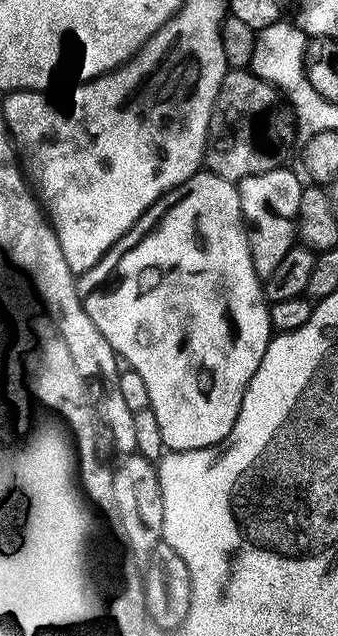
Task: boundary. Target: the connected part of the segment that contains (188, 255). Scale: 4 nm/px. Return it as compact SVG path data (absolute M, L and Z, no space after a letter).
M199 171L192 174L186 182L176 186L175 189L168 190L160 200L152 203L143 211L142 216L131 227L130 232L125 233L110 248L108 259L101 262L100 269L106 273L110 273L114 269L115 281L111 285L104 286L103 289L92 290L87 297L85 294L86 314L88 319L92 319L92 323L96 323L100 335L104 335L104 339L113 347L115 354L129 368L135 369L140 375L150 400L148 408L155 413L156 423L159 424L163 446L170 451L208 449L221 446L229 437L232 427L236 423L246 387L258 369L258 365L262 361L262 353L266 350L272 336L268 301L267 298L262 298L263 282L252 267L250 243L246 238L246 230L242 223L242 212L238 203L238 190L235 182L220 179L216 174L209 171Z

